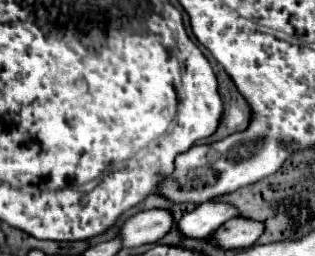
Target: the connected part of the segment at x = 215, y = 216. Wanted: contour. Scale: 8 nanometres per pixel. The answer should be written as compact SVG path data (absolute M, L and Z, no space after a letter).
M210 201L210 203L198 205L192 213L186 213L178 221L178 229L188 239L206 239L224 221L232 217L236 217L236 209L232 209L232 205Z

